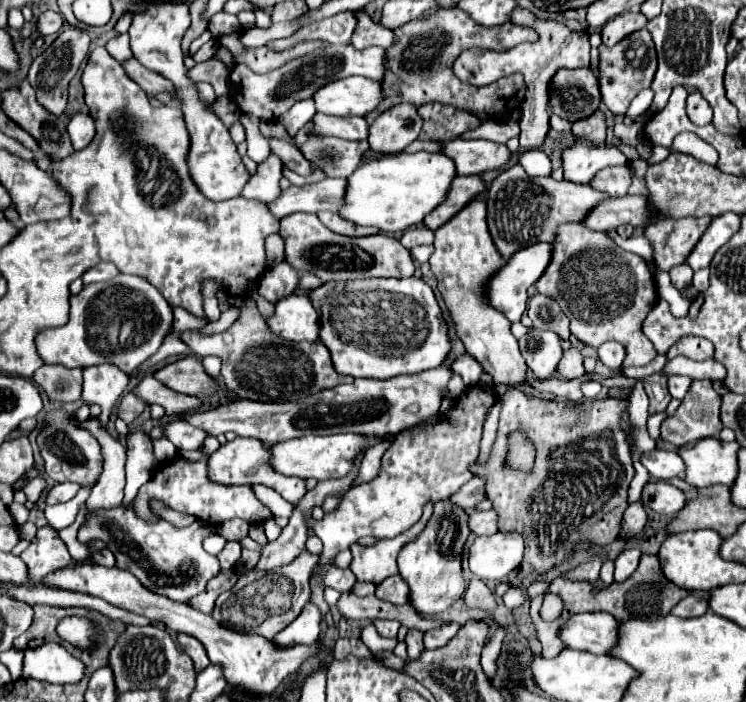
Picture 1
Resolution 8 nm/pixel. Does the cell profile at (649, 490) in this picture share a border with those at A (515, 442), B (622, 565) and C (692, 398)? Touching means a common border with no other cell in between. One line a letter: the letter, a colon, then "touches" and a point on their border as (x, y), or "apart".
A: apart
B: apart
C: apart

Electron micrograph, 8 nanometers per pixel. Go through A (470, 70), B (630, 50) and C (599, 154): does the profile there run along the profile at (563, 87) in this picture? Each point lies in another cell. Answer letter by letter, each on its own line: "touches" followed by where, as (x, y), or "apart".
A: touches (552, 77)
B: touches (599, 90)
C: apart

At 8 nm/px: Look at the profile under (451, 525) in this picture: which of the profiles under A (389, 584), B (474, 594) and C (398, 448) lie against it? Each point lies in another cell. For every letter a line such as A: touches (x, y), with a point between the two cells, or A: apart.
A: touches (407, 585)
B: touches (464, 591)
C: touches (441, 499)

